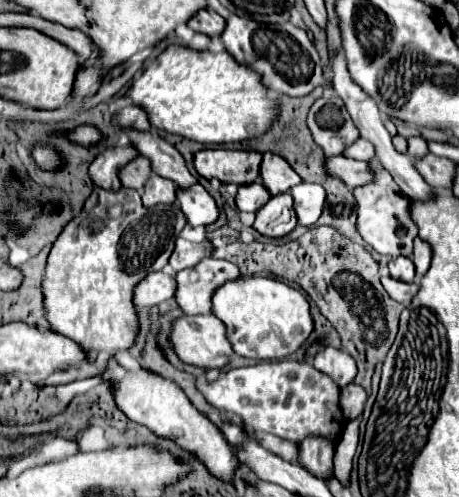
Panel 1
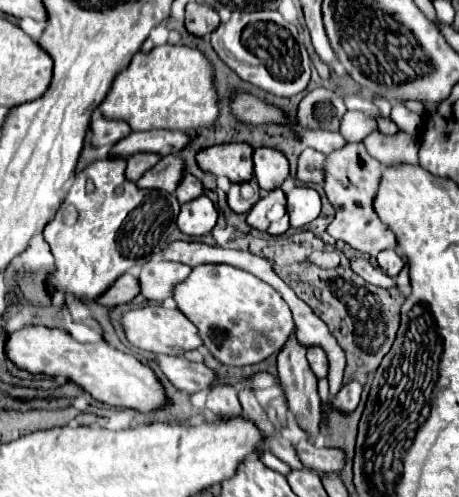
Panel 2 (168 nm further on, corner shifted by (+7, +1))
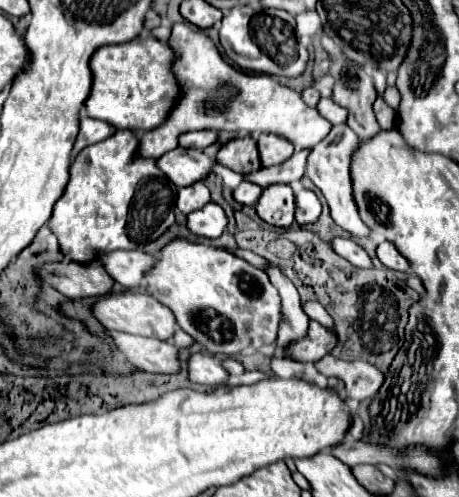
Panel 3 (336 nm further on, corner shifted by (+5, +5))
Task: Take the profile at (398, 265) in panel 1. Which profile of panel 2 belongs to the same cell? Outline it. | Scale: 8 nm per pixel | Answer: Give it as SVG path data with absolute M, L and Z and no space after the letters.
M384 250L384 252L378 254L378 266L382 268L384 274L396 278L398 272L402 270L402 266L404 266L404 260L394 250Z

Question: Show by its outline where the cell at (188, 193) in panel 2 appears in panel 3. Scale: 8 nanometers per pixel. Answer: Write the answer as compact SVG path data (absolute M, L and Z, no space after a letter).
M198 182L198 184L192 184L192 186L178 190L176 204L178 204L180 212L184 212L184 214L190 214L194 210L204 208L208 202L210 202L210 190L204 186L204 182Z

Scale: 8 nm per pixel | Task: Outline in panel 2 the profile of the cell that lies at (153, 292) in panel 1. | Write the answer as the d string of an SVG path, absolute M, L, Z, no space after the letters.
M134 274L120 276L116 284L100 298L100 304L104 306L120 306L120 304L130 304L136 296L140 294L140 280Z

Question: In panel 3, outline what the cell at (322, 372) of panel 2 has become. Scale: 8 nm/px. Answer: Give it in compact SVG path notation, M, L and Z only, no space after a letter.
M310 320L308 334L296 342L290 342L286 348L286 356L296 362L318 362L338 344L338 336L324 328L320 322Z

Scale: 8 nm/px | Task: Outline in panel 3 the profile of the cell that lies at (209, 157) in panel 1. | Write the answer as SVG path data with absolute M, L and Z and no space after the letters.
M250 136L226 142L220 148L220 152L216 156L216 162L234 170L234 172L238 172L238 174L248 174L248 172L254 172L254 170L262 168L256 142Z

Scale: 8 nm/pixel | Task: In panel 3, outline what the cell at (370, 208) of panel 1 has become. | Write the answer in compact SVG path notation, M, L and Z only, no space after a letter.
M346 124L332 126L328 136L310 148L308 164L306 164L306 176L324 194L334 222L338 226L342 226L344 230L348 230L352 236L366 238L370 234L370 230L366 228L366 224L362 224L362 220L358 216L358 208L354 204L354 198L350 196L350 156L352 156L354 148L358 148L358 136L354 136L354 132Z

